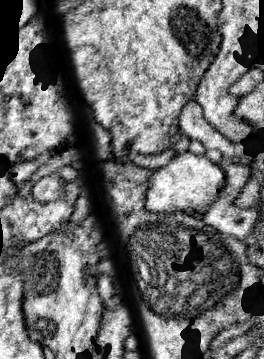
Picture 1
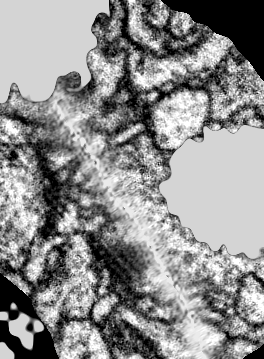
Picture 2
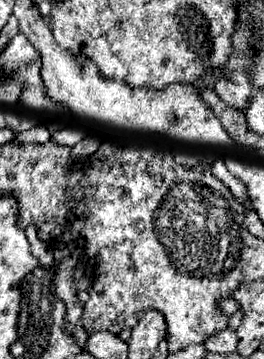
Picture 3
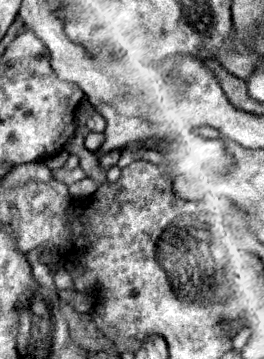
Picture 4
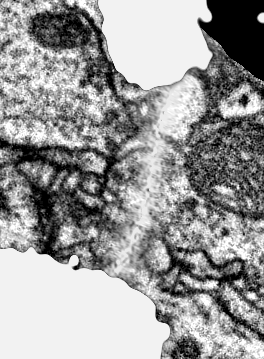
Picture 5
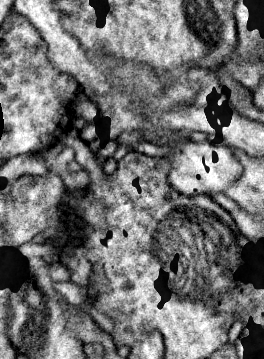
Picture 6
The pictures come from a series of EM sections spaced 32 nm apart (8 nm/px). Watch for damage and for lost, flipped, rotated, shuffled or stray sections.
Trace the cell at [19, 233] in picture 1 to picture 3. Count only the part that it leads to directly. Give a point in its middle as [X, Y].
[150, 237]

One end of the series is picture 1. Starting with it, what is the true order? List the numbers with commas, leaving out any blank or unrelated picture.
1, 5, 2, 6, 4, 3

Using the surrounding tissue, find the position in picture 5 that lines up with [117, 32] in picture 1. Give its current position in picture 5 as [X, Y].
[11, 92]

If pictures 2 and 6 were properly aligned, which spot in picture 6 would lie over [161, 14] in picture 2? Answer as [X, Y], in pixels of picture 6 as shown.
[258, 79]

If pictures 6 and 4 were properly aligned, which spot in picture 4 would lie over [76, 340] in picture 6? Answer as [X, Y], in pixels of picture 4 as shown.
[81, 348]

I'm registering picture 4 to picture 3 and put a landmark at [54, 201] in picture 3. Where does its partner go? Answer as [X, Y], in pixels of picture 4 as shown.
[55, 230]

